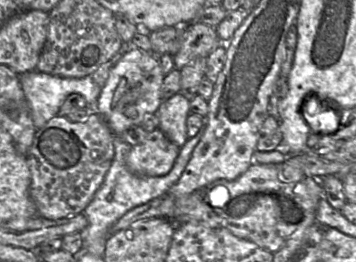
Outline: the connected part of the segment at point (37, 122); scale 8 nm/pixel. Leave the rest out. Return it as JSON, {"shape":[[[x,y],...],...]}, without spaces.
{"shape":[[[37,69],[18,75],[36,129],[57,116],[63,101],[72,93],[81,94],[91,112],[96,112],[95,105],[101,87],[90,75],[82,78],[65,78]]]}

